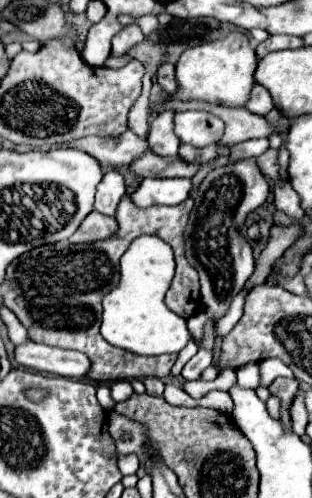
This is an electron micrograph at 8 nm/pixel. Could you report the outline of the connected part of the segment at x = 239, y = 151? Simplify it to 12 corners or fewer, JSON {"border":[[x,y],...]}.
{"border":[[268,138],[232,146],[230,160],[260,156]]}

